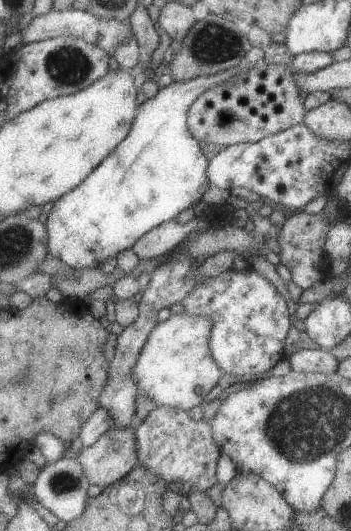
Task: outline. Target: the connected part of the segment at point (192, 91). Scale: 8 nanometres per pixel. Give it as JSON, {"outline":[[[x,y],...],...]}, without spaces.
{"outline":[[[244,61],[215,75],[172,81],[138,105],[129,133],[77,187],[53,202],[44,223],[47,253],[71,269],[100,267],[146,231],[197,204],[210,185],[205,177],[208,160],[187,129],[188,109],[200,93],[223,85],[253,64]]]}

